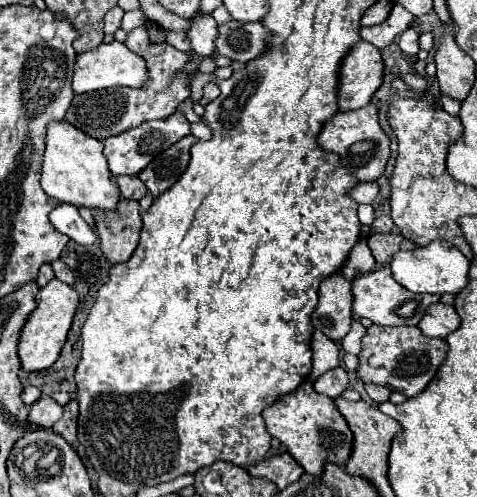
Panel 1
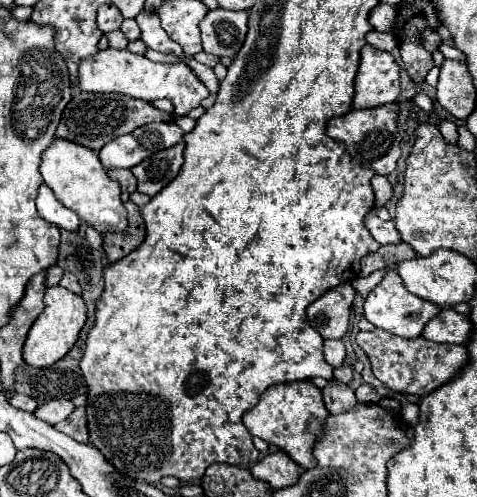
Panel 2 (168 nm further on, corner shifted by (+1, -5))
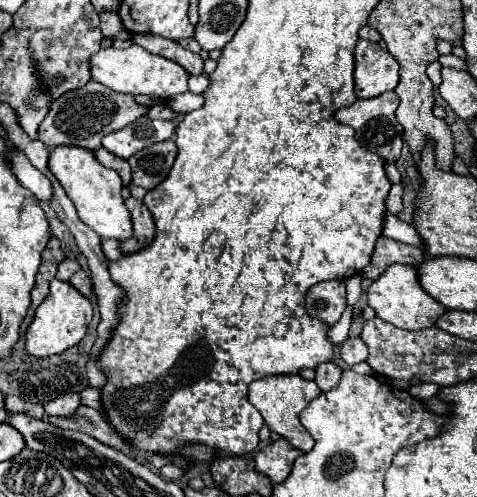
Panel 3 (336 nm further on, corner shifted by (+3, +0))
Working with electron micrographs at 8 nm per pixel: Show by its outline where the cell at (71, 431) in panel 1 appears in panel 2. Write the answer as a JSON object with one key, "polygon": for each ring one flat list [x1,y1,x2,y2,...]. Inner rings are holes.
{"polygon":[[76,407,70,415,70,419,62,421,56,425,58,431,70,435,72,439,80,441,80,443,90,443,90,435,88,435,88,423,86,423,86,407]]}

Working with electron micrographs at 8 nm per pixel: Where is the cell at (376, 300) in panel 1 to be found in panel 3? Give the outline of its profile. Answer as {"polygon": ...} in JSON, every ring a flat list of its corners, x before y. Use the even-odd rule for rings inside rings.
{"polygon":[[392,264,384,274,372,282,368,288,368,306,376,312,378,318,402,328,402,330,422,330,434,326,438,316,446,312,446,306,440,306,432,296,428,296,418,284,418,274,414,266]]}

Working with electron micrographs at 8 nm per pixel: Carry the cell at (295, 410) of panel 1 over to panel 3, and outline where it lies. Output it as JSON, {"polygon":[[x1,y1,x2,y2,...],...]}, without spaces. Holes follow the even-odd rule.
{"polygon":[[266,376,266,378,254,380,248,386,248,402,252,406,256,406,256,410,262,414,270,432,280,434,282,438,286,438,290,442,290,446,294,446,296,450,302,450,302,452,310,452,314,446,314,440,304,430,298,416,318,394,320,394,320,388,316,386,316,382,304,380,302,376]]}

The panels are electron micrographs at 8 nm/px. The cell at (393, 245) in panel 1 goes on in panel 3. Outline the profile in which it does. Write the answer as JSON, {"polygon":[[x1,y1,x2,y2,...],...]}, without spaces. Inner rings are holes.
{"polygon":[[380,236,378,242,376,242,372,260,362,270,362,276,370,278,370,280,376,280,390,264,400,262,400,264,416,266,422,260,424,260,424,250,420,246,408,246,408,244,402,244,402,242,396,242,396,240]]}

